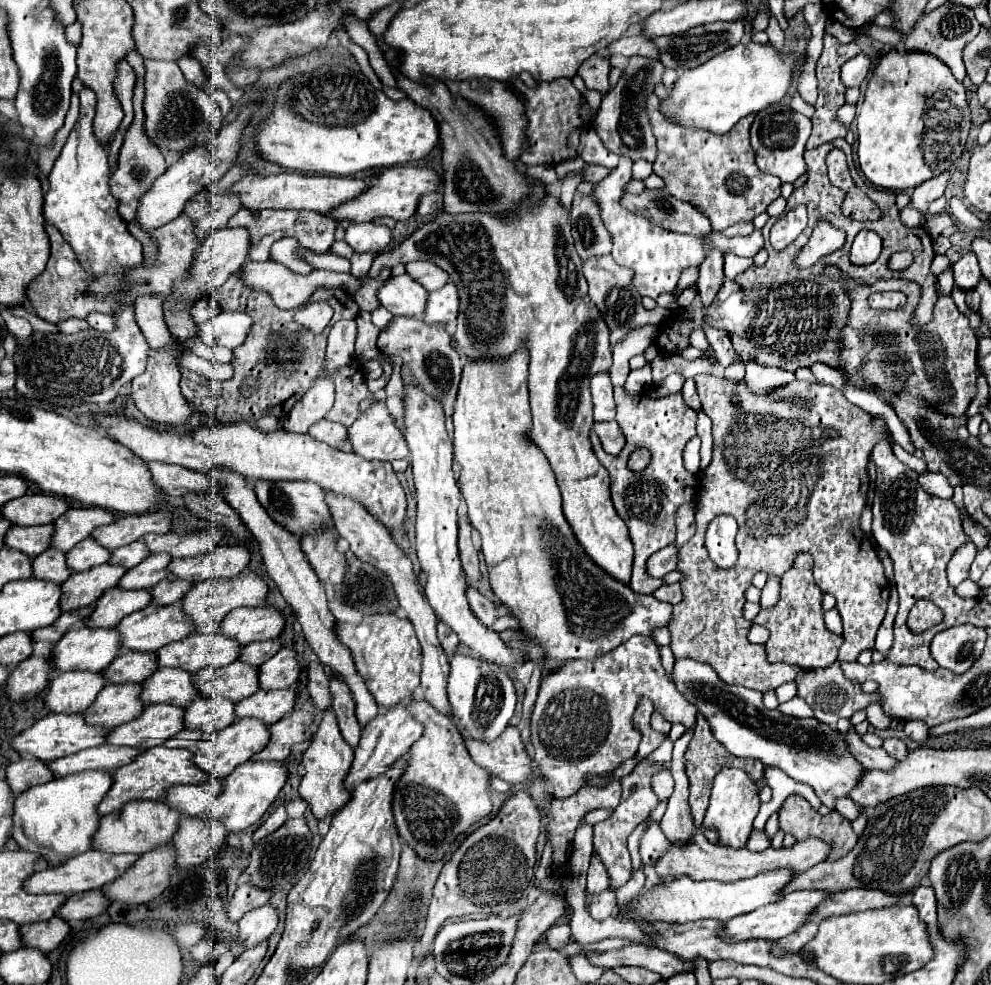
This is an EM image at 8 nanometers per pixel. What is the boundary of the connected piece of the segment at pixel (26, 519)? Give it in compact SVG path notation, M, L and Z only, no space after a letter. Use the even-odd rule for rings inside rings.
M24 495L2 507L2 517L10 519L16 525L46 525L54 523L60 515L68 511L68 503L56 495Z

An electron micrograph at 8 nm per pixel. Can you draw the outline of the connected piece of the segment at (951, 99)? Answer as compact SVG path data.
M884 53L874 67L872 79L868 81L864 93L864 101L858 105L856 115L860 169L870 183L892 191L914 189L920 183L950 169L952 163L962 157L972 129L970 105L966 101L964 85L954 79L952 71L940 59L922 53Z

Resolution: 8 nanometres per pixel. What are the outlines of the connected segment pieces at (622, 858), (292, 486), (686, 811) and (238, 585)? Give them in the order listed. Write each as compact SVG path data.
M646 759L646 761L640 761L640 763L636 765L636 769L634 769L630 775L624 777L624 783L622 783L622 785L624 785L624 795L622 795L620 805L614 809L614 813L612 813L606 821L594 825L594 851L598 853L600 861L604 863L606 871L608 871L610 887L612 887L612 889L622 887L622 885L630 879L632 863L630 863L630 853L628 853L628 847L626 847L626 839L628 839L628 835L630 835L630 833L656 809L656 805L658 805L658 797L656 797L656 793L654 793L652 787L650 787L650 779L652 779L652 775L654 775L656 771L660 771L660 769L662 769L662 767L652 765L648 759Z
M258 479L256 481L256 497L276 523L284 525L288 531L292 531L298 537L304 537L308 533L316 533L318 529L324 529L326 525L332 523L326 501L324 501L324 491L316 483Z
M686 731L676 743L672 751L672 777L674 777L674 793L668 799L668 809L660 821L662 833L674 841L674 839L686 839L686 835L692 835L696 831L694 823L690 823L690 807L686 805L688 799L688 783L686 783L686 771L684 771L684 751L692 739L694 731Z
M244 571L242 575L236 577L228 577L228 579L210 579L204 583L198 583L196 587L192 587L192 591L186 593L186 597L180 601L184 613L196 623L198 633L212 625L212 621L222 621L226 617L226 613L230 613L236 607L258 607L266 601L268 595L268 585L266 581L256 575L254 571Z

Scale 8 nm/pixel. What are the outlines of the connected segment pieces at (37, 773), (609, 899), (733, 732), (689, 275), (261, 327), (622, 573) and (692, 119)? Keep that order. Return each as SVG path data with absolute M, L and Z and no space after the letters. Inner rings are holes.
M20 759L6 769L6 779L14 793L22 793L28 787L50 781L54 775L44 761L38 759Z
M606 889L606 891L602 891L600 895L594 895L594 897L588 897L586 895L584 903L590 909L590 915L600 921L600 919L606 919L606 917L610 917L614 913L616 895L614 895L614 891Z
M690 657L686 659L676 659L674 669L670 675L670 681L676 685L676 689L690 701L710 723L714 737L726 747L728 753L736 757L752 757L764 763L764 767L778 767L792 779L806 783L814 789L818 799L834 809L834 801L838 797L846 797L850 793L850 787L858 783L858 775L862 775L862 765L850 757L846 751L846 743L842 743L842 735L832 729L830 725L818 723L818 719L794 719L788 715L782 715L778 709L776 711L766 711L762 703L762 693L746 689L746 687L730 687L720 681L716 671L708 663L698 663Z
M690 267L690 269L686 269L686 271L682 273L682 277L680 277L680 283L677 285L677 289L679 290L675 293L675 299L678 299L682 290L686 287L686 283L696 283L696 279L698 279L698 267Z
M240 270L232 274L218 293L232 293L232 299L236 299L234 309L242 309L254 319L254 331L250 331L250 339L246 339L246 343L234 351L234 377L230 381L210 383L198 373L182 369L182 395L194 401L200 413L210 415L220 423L258 421L264 415L274 415L278 419L288 417L290 409L298 403L298 399L302 399L310 383L318 377L318 371L322 371L330 325L322 335L314 335L312 331L294 323L294 309L278 309L268 293L250 289L243 282ZM246 383L256 383L250 397L242 397L240 393L240 387Z
M548 195L532 209L524 205L520 215L508 221L486 213L440 215L436 221L430 221L412 233L396 249L376 255L368 277L376 277L382 267L392 267L400 261L408 263L416 259L430 259L438 263L456 285L460 309L458 327L452 339L456 349L462 351L468 359L508 359L512 353L526 345L530 353L528 387L532 409L532 429L528 431L528 439L546 455L556 475L556 483L562 493L564 517L570 523L576 541L600 569L604 569L616 581L628 585L632 573L632 541L626 523L618 517L612 505L608 471L592 453L588 439L594 425L590 379L596 373L610 371L612 367L610 329L604 323L598 307L590 301L588 283L582 275L582 261L574 249L566 209L558 203L556 197Z
M738 43L730 49L726 49L722 55L716 55L714 59L706 61L704 65L698 65L694 69L688 69L684 71L682 77L676 79L670 95L666 99L660 99L660 113L682 125L682 127L688 127L688 129L704 129L704 131L710 131L710 133L716 133L716 135L724 135L728 133L742 117L750 115L750 113L758 113L760 109L772 105L772 103L778 103L788 87L790 87L790 69L794 65L794 57L792 55L784 55L780 51L776 51L770 43L768 45L760 45L760 43Z

